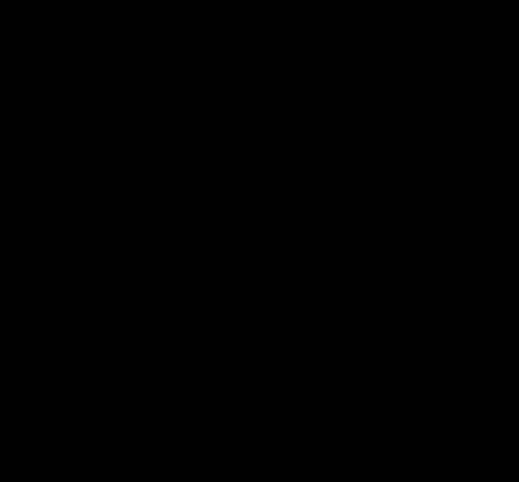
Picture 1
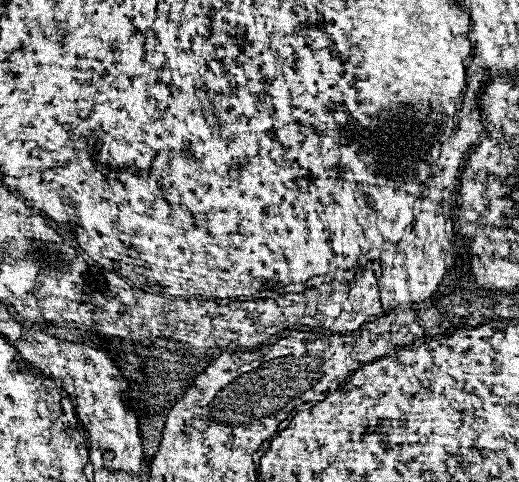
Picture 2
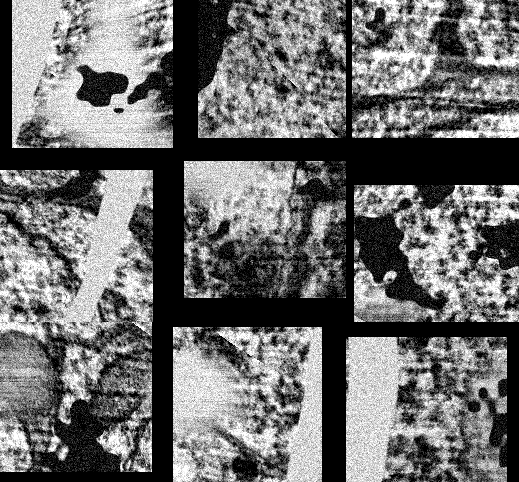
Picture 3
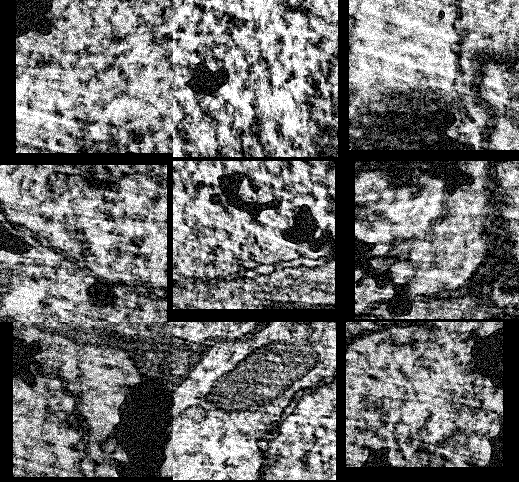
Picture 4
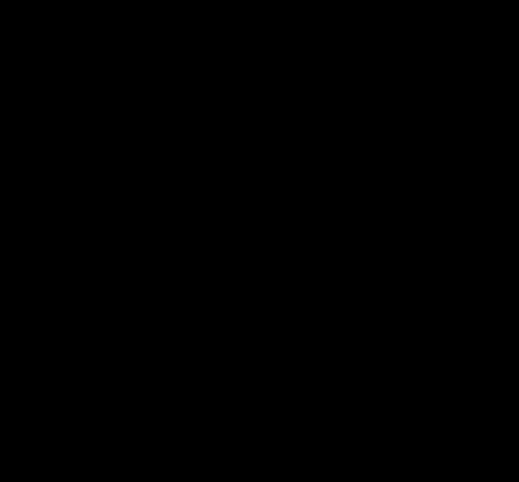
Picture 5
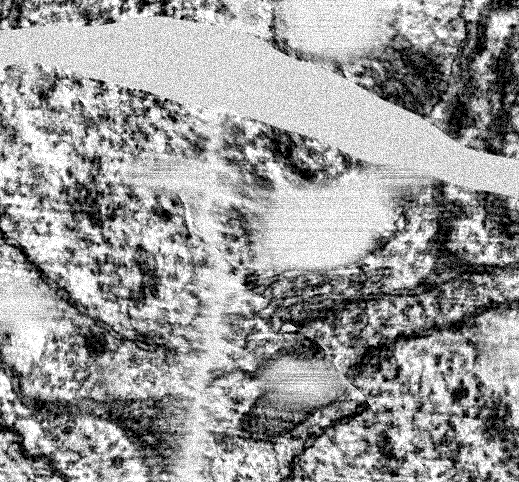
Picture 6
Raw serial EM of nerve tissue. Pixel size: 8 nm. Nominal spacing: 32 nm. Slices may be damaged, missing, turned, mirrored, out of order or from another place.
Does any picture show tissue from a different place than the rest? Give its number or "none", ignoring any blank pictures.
none

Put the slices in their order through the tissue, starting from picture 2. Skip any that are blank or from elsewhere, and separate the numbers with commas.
2, 4, 3, 6

